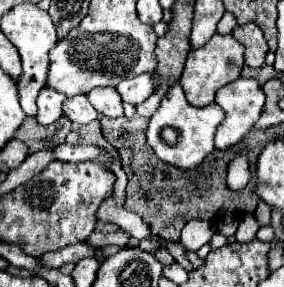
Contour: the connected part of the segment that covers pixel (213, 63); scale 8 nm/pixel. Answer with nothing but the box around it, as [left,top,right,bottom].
[179,33,245,107]

